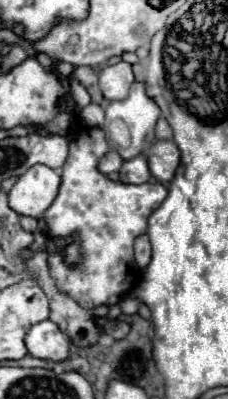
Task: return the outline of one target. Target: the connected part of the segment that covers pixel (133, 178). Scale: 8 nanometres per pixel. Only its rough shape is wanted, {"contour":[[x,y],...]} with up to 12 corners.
{"contour":[[143,155],[123,163],[119,181],[141,185],[151,175]]}

